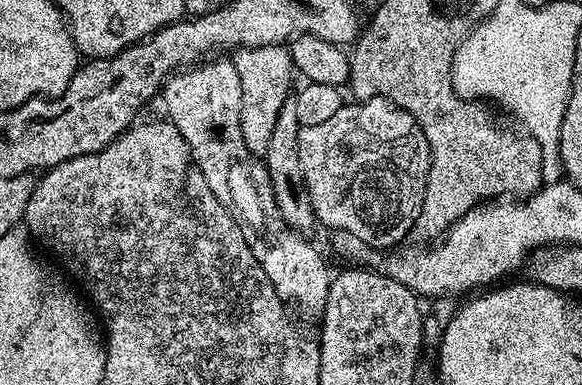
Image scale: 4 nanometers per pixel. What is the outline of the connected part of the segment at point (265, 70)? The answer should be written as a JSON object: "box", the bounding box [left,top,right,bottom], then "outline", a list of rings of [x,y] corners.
{"box":[232,45,295,155],"outline":[[[285,45],[243,46],[232,54],[236,76],[240,78],[240,132],[244,134],[244,144],[254,155],[265,155],[268,136],[272,136],[278,114],[287,101],[286,92],[290,86],[290,74],[295,73],[290,60],[289,49]]]}

